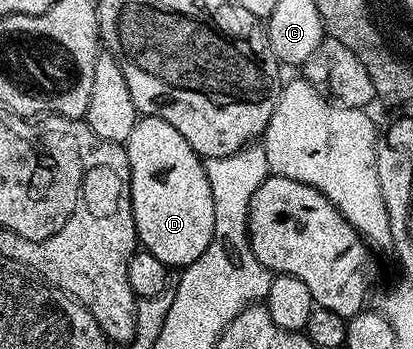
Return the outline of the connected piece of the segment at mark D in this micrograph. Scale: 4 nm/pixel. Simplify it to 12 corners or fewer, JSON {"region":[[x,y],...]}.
{"region":[[167,120],[123,143],[137,241],[170,268],[211,244],[200,154]]}

